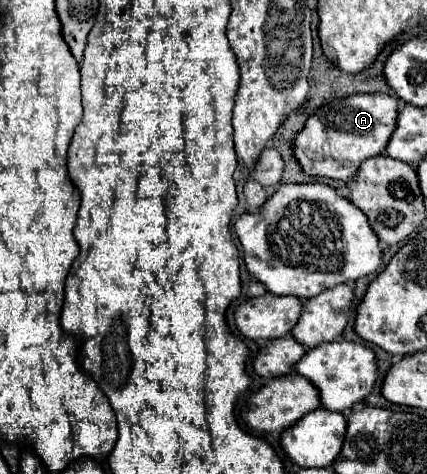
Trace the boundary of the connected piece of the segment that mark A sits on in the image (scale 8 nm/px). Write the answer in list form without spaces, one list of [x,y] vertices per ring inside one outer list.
[[[372,93],[372,95],[350,95],[346,99],[336,99],[336,101],[322,105],[320,109],[316,109],[314,115],[306,121],[304,129],[296,137],[294,155],[308,175],[350,181],[350,179],[354,179],[354,171],[358,171],[358,167],[366,159],[370,159],[374,155],[382,155],[386,151],[386,143],[390,141],[390,135],[394,133],[396,123],[398,123],[398,97],[394,97],[394,95]]]

